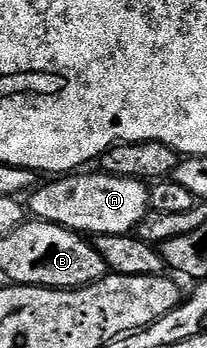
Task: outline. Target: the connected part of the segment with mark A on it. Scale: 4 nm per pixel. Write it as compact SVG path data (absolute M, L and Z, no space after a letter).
M103 170L83 174L64 174L53 184L43 184L31 193L30 212L37 220L45 220L72 232L89 237L126 236L135 233L150 211L150 188L145 181L125 176L110 176Z

